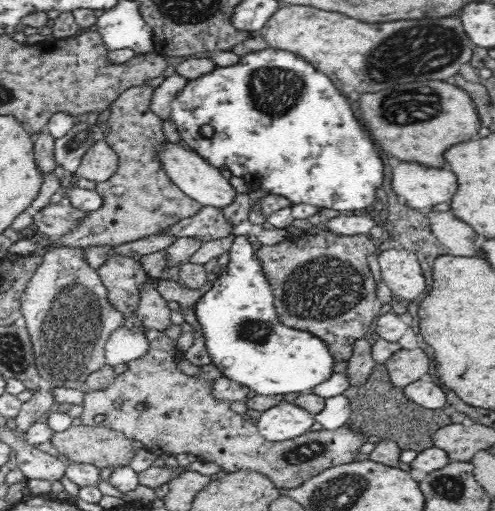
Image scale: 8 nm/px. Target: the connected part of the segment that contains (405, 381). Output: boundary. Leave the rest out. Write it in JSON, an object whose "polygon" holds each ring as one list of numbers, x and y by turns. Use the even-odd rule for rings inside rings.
{"polygon":[[400,348,382,367,387,371,391,385,402,390,410,383,427,378,430,359,421,348]]}

